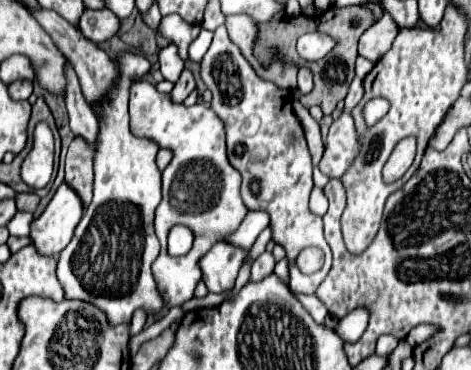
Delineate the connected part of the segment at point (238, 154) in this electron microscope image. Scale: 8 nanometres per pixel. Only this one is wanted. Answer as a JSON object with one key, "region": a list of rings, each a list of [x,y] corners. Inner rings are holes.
{"region":[[[221,25],[215,29],[213,41],[199,71],[205,87],[213,93],[211,109],[225,125],[227,133],[227,157],[229,163],[241,173],[241,197],[249,209],[267,211],[271,217],[273,241],[287,251],[291,291],[313,295],[319,283],[327,277],[331,267],[331,249],[323,237],[321,217],[309,211],[309,193],[313,189],[311,179],[311,155],[301,123],[291,107],[291,91],[263,81],[241,51],[231,43],[227,29]],[[305,247],[319,247],[325,251],[325,265],[313,275],[305,275],[297,269],[295,259]]]}

